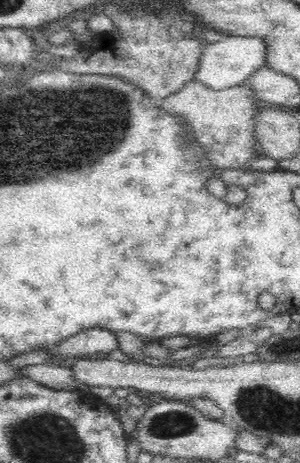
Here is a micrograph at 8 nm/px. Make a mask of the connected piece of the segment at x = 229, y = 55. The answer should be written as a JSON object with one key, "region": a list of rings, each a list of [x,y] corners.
{"region":[[[230,35],[225,39],[206,44],[200,56],[198,70],[194,78],[208,88],[222,90],[242,85],[242,82],[258,72],[258,68],[266,67],[266,41],[260,37],[243,37]]]}

